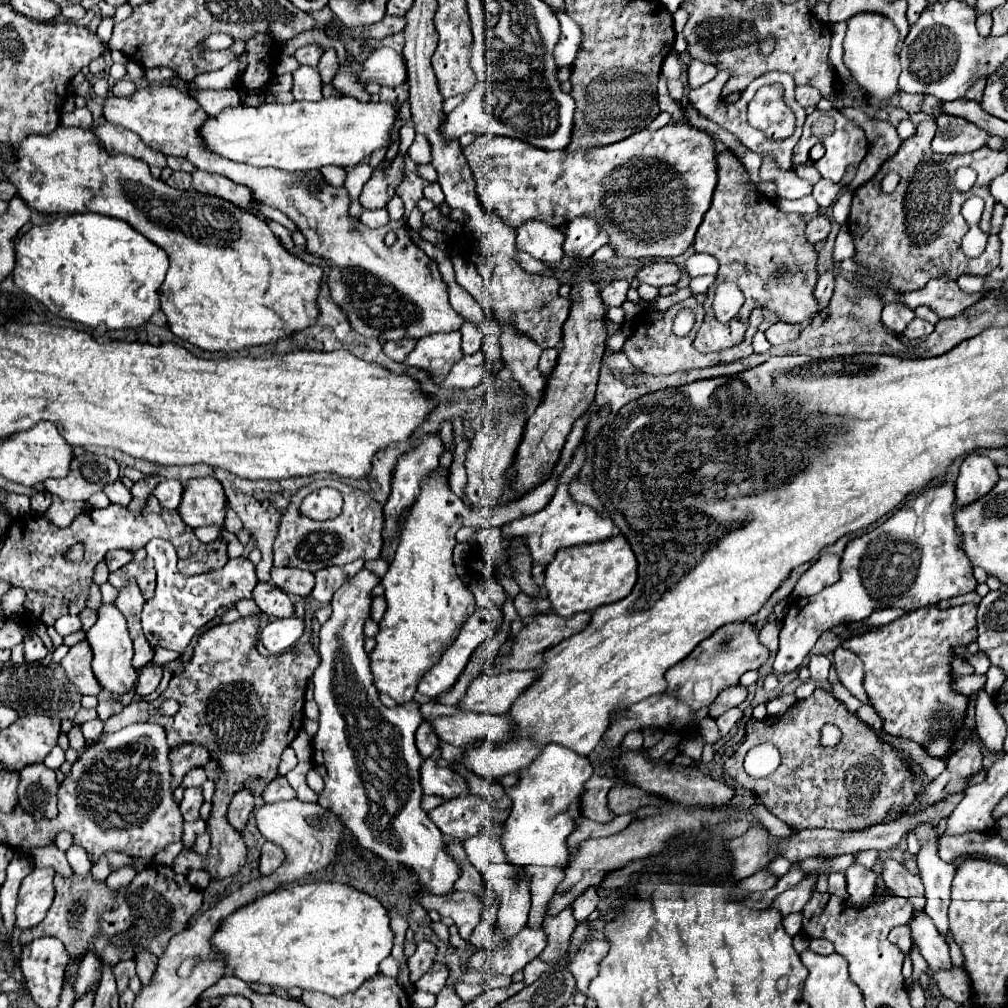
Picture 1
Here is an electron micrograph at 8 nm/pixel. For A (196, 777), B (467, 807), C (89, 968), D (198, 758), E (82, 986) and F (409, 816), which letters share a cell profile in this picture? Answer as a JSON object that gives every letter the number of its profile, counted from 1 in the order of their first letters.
{"A":1,"B":2,"C":3,"D":4,"E":3,"F":5}

